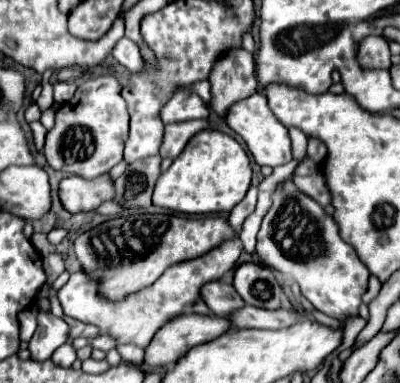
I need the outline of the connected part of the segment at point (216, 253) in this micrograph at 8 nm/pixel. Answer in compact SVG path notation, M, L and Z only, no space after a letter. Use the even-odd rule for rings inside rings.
M251 186L247 191L244 199L230 211L228 215L228 223L232 229L236 229L236 235L224 243L220 243L216 249L204 253L202 257L196 257L192 261L184 261L178 263L174 267L170 267L154 285L126 297L126 301L102 301L102 297L98 297L98 287L96 281L90 281L90 277L86 277L86 273L78 271L74 275L70 275L68 283L58 291L64 315L74 317L82 323L92 323L100 329L102 335L110 335L118 341L118 345L122 343L132 343L138 347L146 347L148 341L154 337L154 333L172 317L186 313L194 301L200 299L200 287L206 281L218 281L226 271L230 271L238 257L242 255L242 241L240 241L240 231L242 231L242 223L244 219L255 210L258 197L258 188Z

